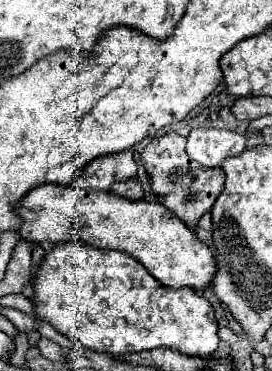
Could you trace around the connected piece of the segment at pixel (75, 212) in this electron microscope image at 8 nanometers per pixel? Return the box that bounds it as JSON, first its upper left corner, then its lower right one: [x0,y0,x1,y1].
[16,184,216,292]

